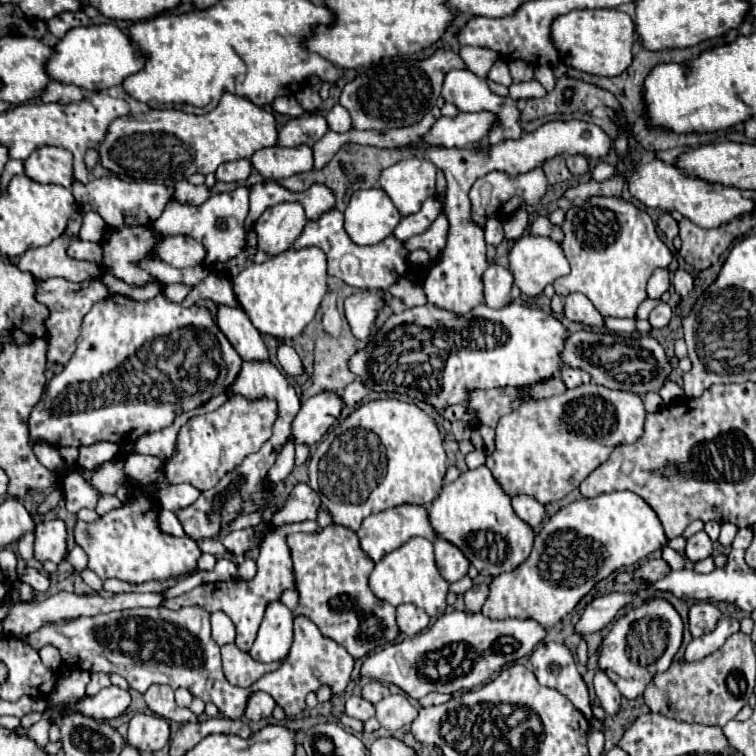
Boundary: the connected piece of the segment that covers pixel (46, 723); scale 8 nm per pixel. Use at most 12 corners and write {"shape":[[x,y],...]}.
{"shape":[[57,712],[43,714],[31,728],[17,726],[13,732],[31,738],[37,746],[49,744],[49,726]]}

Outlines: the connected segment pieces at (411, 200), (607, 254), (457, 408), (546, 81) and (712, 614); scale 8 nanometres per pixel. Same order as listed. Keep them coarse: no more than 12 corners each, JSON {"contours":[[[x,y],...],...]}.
{"contours":[[[407,156],[379,184],[409,216],[435,194],[437,168]],[[621,198],[569,208],[561,248],[603,316],[635,318],[673,262],[653,220]],[[461,404],[447,406],[441,416],[449,422],[461,420],[465,424],[477,426],[475,416],[467,414]],[[535,68],[535,80],[551,90],[555,76],[551,68]],[[711,602],[689,610],[693,638],[715,630],[721,610]]]}

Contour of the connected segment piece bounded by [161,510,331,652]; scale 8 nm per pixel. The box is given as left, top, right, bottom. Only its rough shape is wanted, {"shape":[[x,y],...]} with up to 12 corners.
{"shape":[[283,524],[259,548],[253,580],[201,584],[161,606],[225,612],[249,652],[269,602],[293,588],[287,536],[331,524]]}

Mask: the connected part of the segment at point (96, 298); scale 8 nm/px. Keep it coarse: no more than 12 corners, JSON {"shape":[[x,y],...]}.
{"shape":[[47,278],[47,362],[65,364],[85,314],[109,296],[97,280]]}

